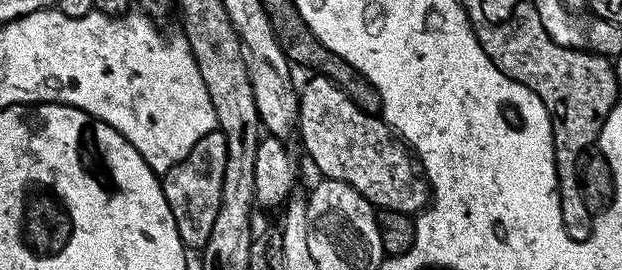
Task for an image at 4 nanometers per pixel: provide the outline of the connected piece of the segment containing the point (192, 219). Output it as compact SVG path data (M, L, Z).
M218 130L205 134L193 150L177 166L173 166L168 172L162 173L161 183L165 202L169 202L169 210L173 214L173 222L177 222L177 234L183 240L188 249L202 250L207 245L209 230L213 230L213 222L217 219L217 210L221 206L221 182L225 178L225 134Z

